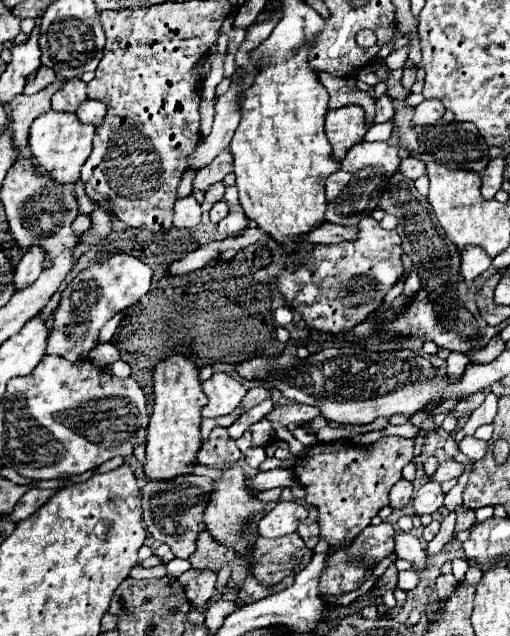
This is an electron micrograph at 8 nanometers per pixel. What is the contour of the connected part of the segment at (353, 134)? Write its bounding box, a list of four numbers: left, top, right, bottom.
[326,105,366,161]

